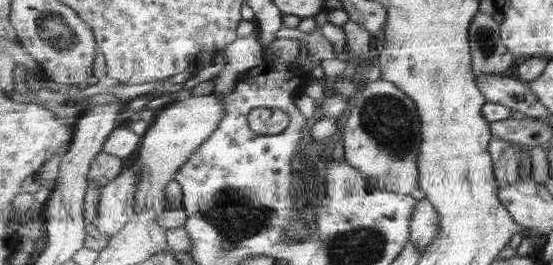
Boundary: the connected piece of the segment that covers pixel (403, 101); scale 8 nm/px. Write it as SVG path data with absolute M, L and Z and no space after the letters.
M375 80L365 84L363 91L358 92L351 100L352 106L345 115L345 124L341 135L345 149L344 157L348 164L358 168L362 174L376 185L386 190L398 190L401 194L411 195L420 191L420 146L422 146L422 126L418 107L415 101L398 89L390 80Z

